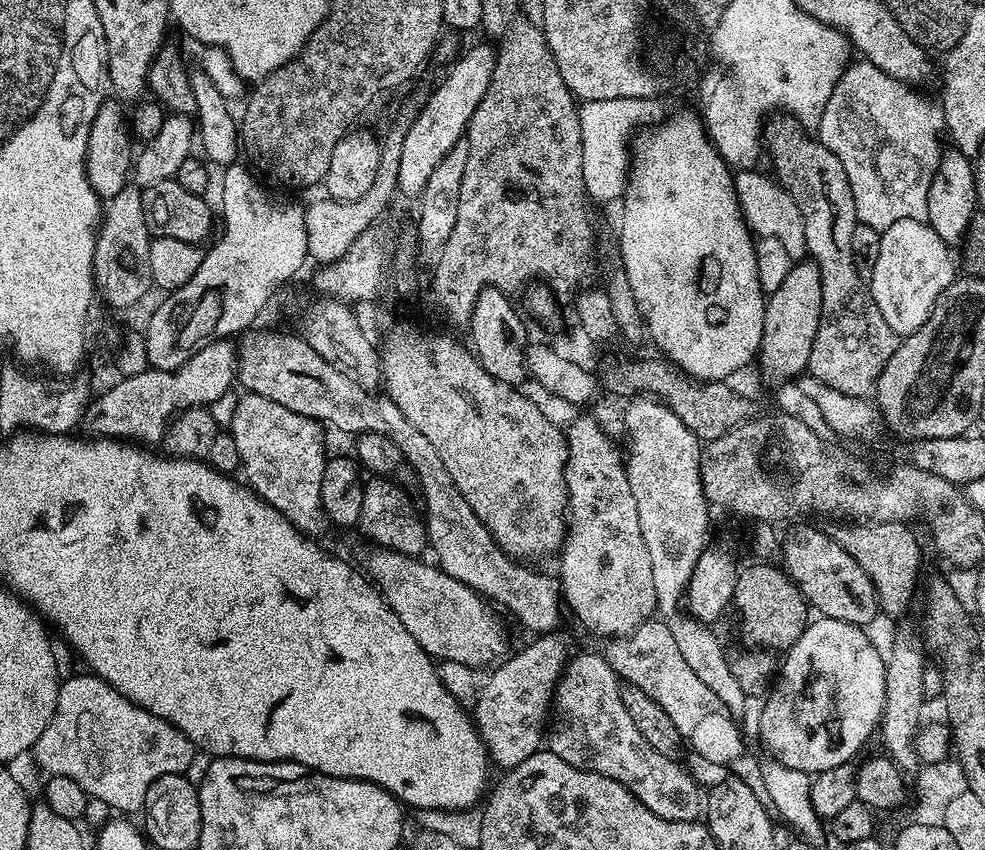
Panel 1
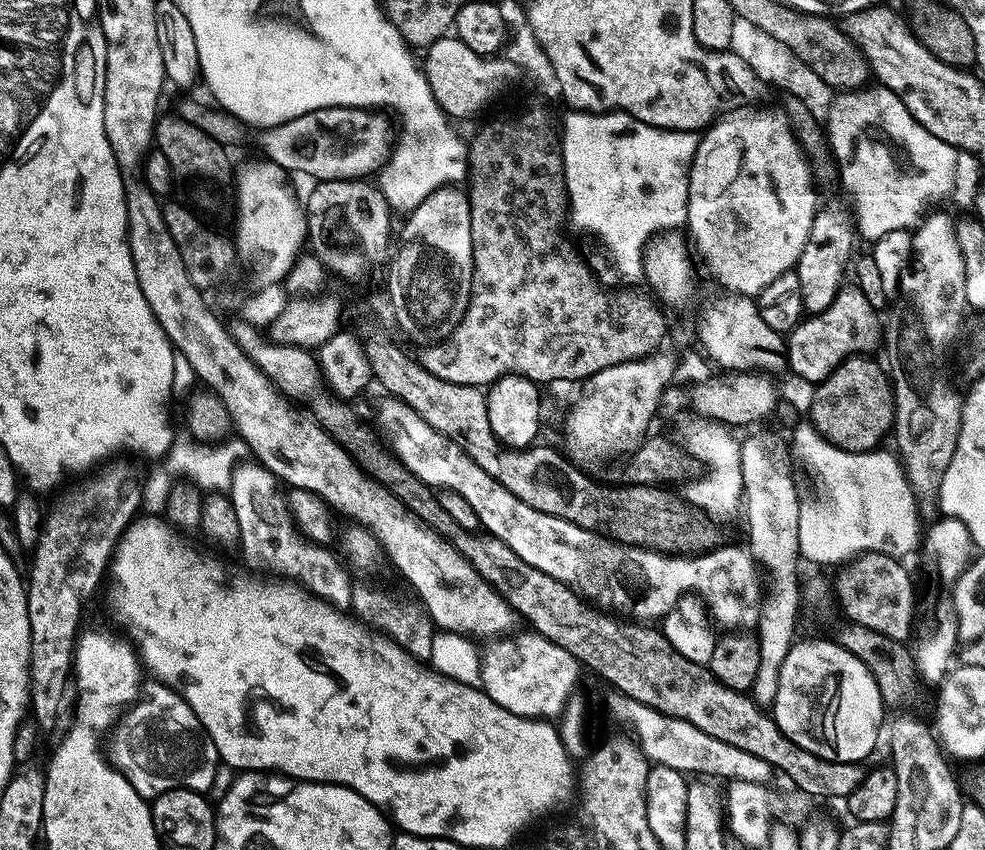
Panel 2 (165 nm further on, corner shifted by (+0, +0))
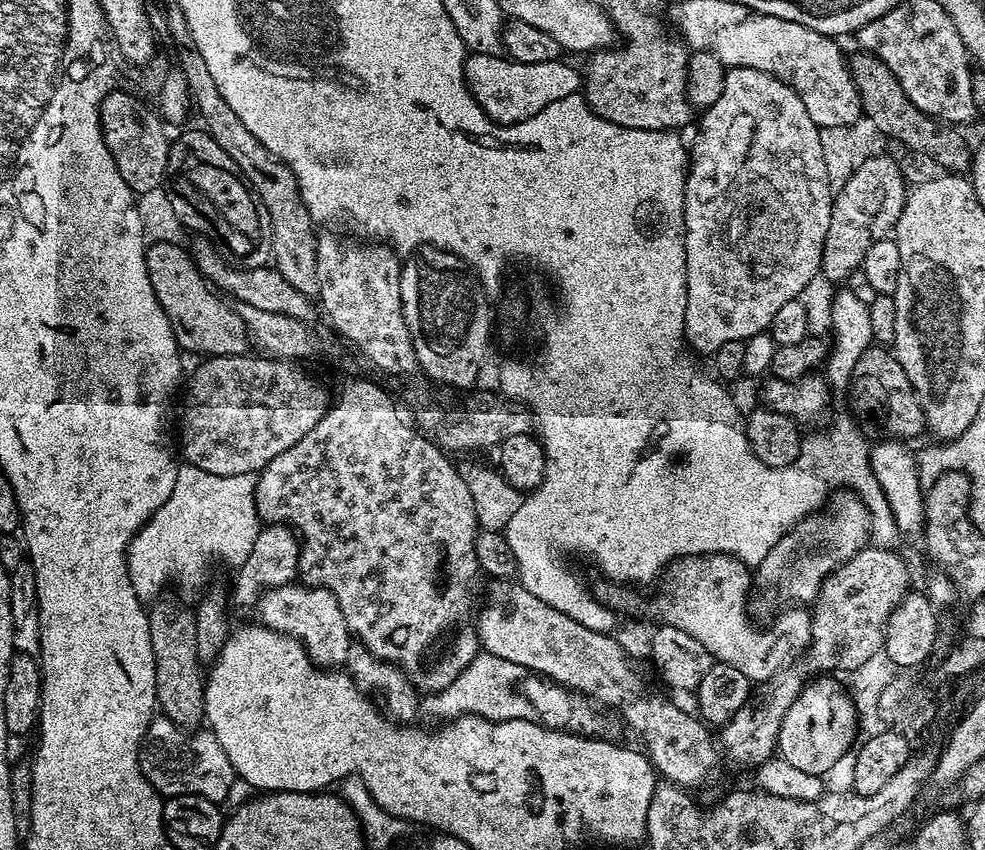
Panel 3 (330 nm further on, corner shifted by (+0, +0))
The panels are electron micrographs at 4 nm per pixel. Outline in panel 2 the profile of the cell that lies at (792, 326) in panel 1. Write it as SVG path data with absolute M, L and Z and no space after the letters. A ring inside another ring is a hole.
M824 207L817 211L814 222L810 226L810 238L806 246L802 246L802 254L798 258L794 271L798 274L798 282L802 288L805 313L815 314L826 310L826 306L834 302L838 290L845 283L844 271L847 268L849 271L850 261L854 256L854 251L852 252L854 224L849 213L845 212L839 212L836 208L824 209Z

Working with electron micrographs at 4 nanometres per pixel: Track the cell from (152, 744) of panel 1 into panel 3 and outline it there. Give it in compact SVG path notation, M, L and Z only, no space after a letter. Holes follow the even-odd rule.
M163 714L157 715L148 725L140 750L140 769L157 793L164 798L204 796L208 800L222 802L226 794L230 794L230 788L238 778L226 750L222 750L218 738L211 731L185 730Z

